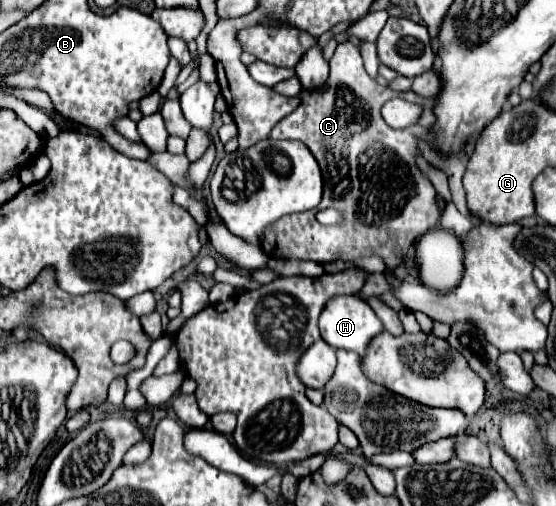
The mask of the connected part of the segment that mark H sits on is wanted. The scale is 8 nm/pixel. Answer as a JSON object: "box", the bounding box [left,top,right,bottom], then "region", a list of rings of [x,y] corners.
{"box":[319,295,383,355],"region":[[[335,295],[327,301],[325,309],[319,317],[319,329],[325,343],[329,343],[335,349],[347,349],[355,351],[357,355],[363,355],[367,349],[367,341],[383,331],[381,321],[375,317],[375,311],[357,295]]]}

